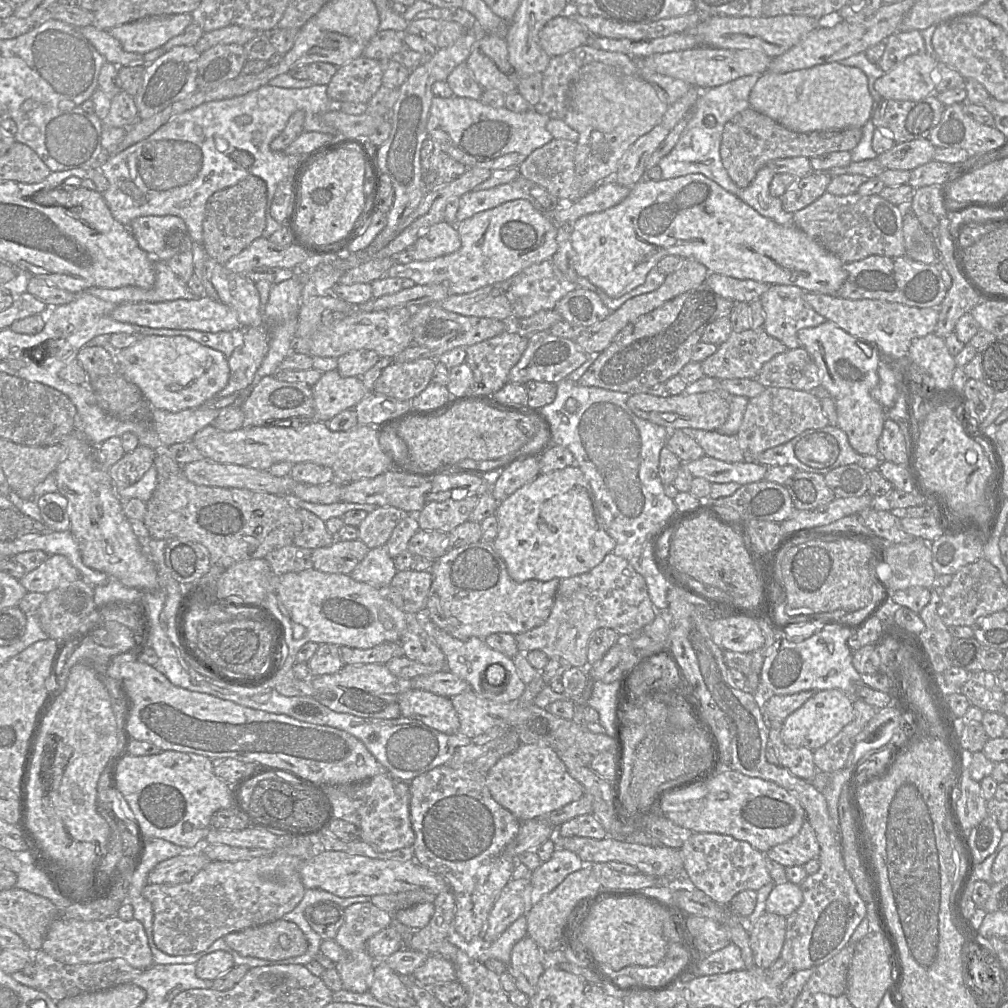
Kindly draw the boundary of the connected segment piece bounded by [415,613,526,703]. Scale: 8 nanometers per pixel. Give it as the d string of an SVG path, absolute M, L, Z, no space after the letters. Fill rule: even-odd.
M425 613L415 617L418 617L421 627L444 653L446 669L466 681L476 694L498 703L518 700L523 694L526 684L520 678L513 658L492 649L485 639L471 637L468 640L459 640L453 637L440 629Z

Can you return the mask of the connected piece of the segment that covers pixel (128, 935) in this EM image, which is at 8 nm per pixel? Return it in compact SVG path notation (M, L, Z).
M61 914L51 923L41 949L69 965L123 959L134 968L146 970L154 964L143 925L136 919L124 921L117 915L103 920L82 921Z

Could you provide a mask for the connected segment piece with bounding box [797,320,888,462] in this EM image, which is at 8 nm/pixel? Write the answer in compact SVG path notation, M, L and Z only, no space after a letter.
M829 320L816 327L803 328L797 335L801 346L811 355L819 369L821 385L836 403L837 426L846 433L850 445L860 454L874 455L881 462L885 461L878 451L878 439L884 421L888 418L887 410L871 396L871 390L879 382L879 349L847 333Z

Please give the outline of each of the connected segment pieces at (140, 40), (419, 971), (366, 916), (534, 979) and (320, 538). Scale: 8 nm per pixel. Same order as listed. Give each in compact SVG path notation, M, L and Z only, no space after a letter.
M191 13L157 15L115 26L109 32L125 51L144 55L181 34L191 22Z
M429 955L426 962L417 968L411 979L426 988L456 981L454 965L440 955Z
M371 902L352 904L344 909L344 912L344 923L334 939L343 949L343 957L335 963L335 968L342 980L343 989L354 993L364 993L369 990L372 984L376 962L367 952L366 942L376 933L387 928L391 924L393 916Z
M526 936L516 942L511 950L508 972L514 978L518 990L531 998L536 993L539 977L544 971L541 948Z
M298 509L299 517L303 520L303 530L293 540L293 545L300 548L315 550L331 545L336 536L330 534L325 522L306 509Z

